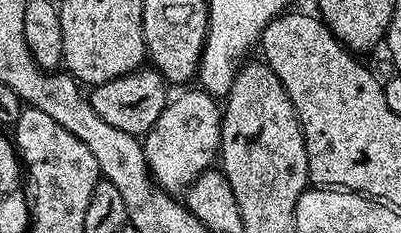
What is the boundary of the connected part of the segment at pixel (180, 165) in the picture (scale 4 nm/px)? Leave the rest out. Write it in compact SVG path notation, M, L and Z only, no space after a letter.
M204 89L195 90L177 99L175 96L168 102L162 109L162 117L158 117L156 124L142 139L148 173L157 187L169 193L180 193L191 187L192 182L218 159L222 107L217 96L209 95Z

